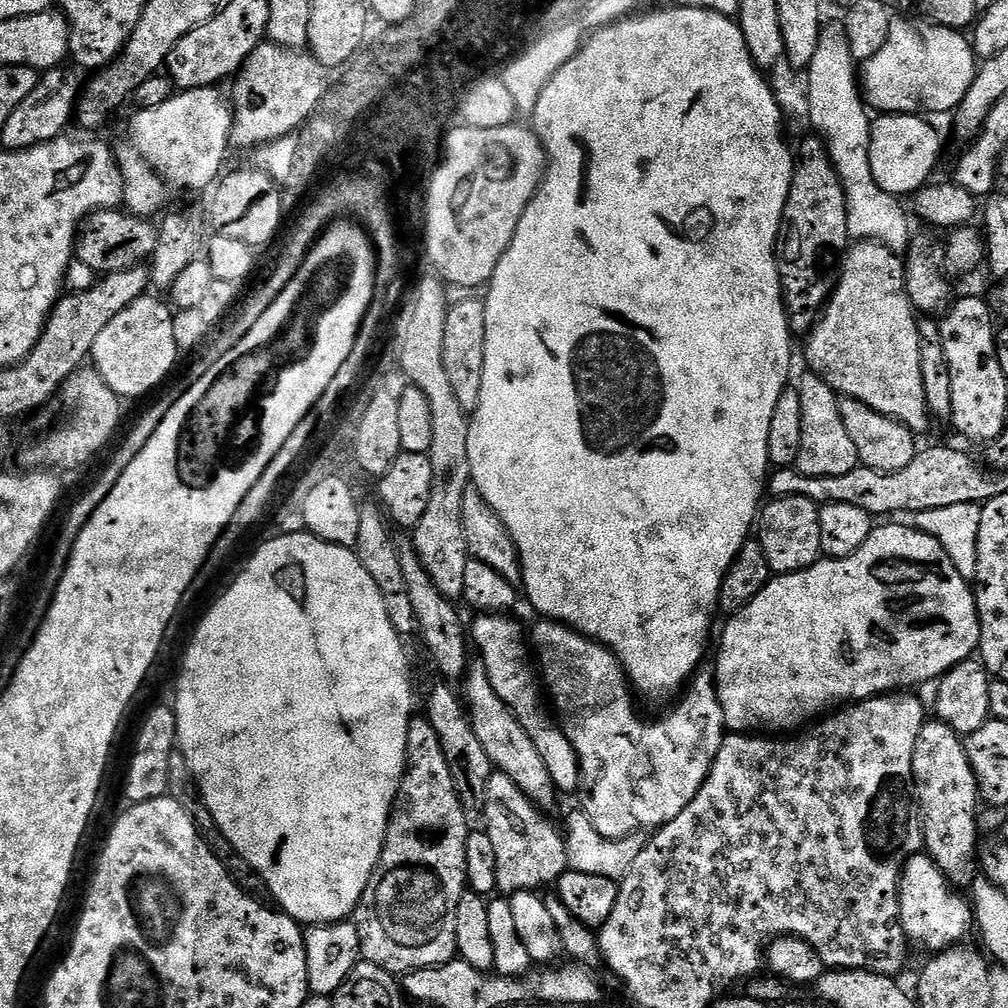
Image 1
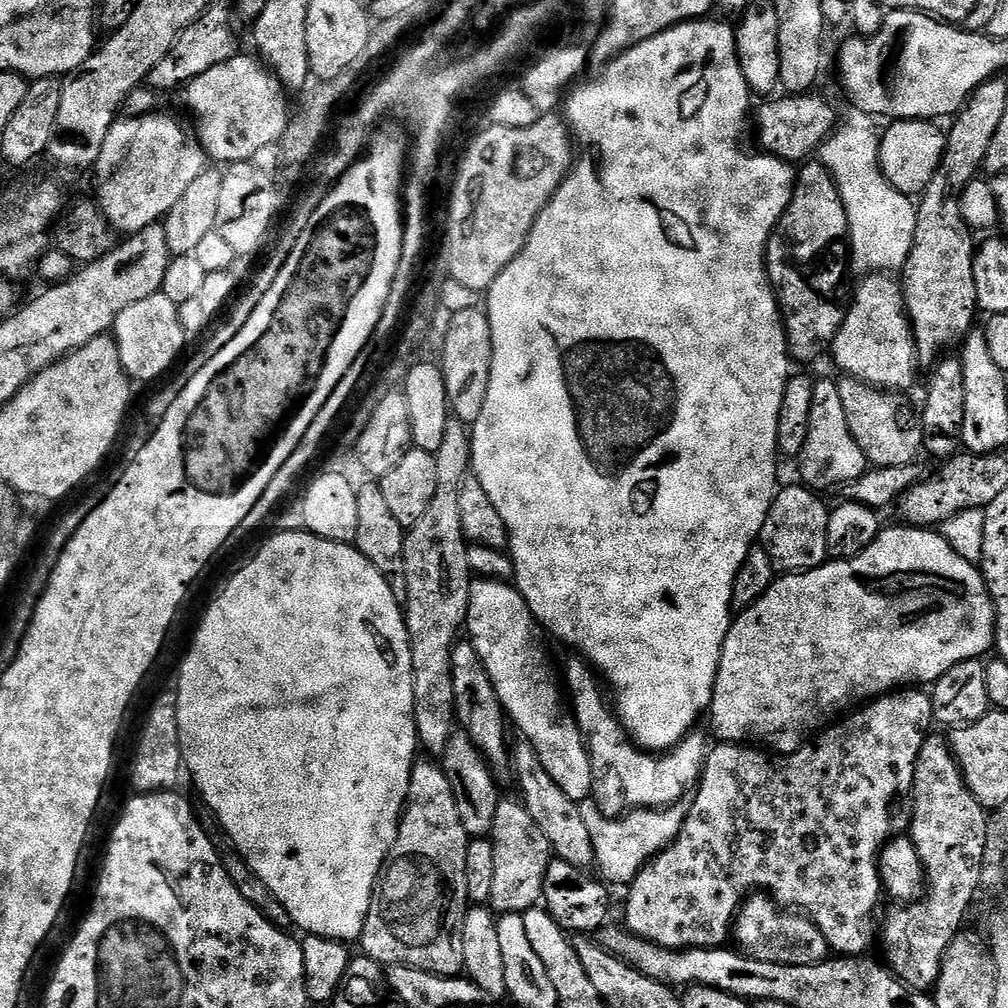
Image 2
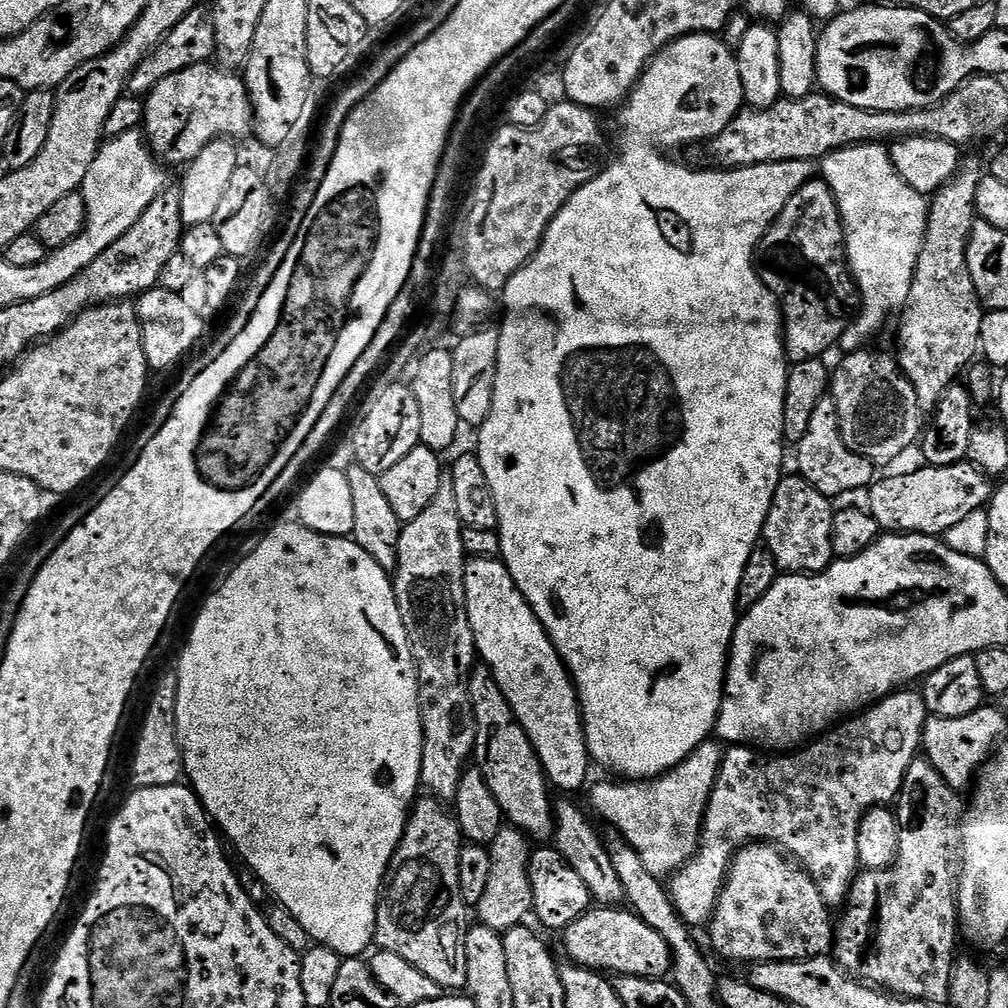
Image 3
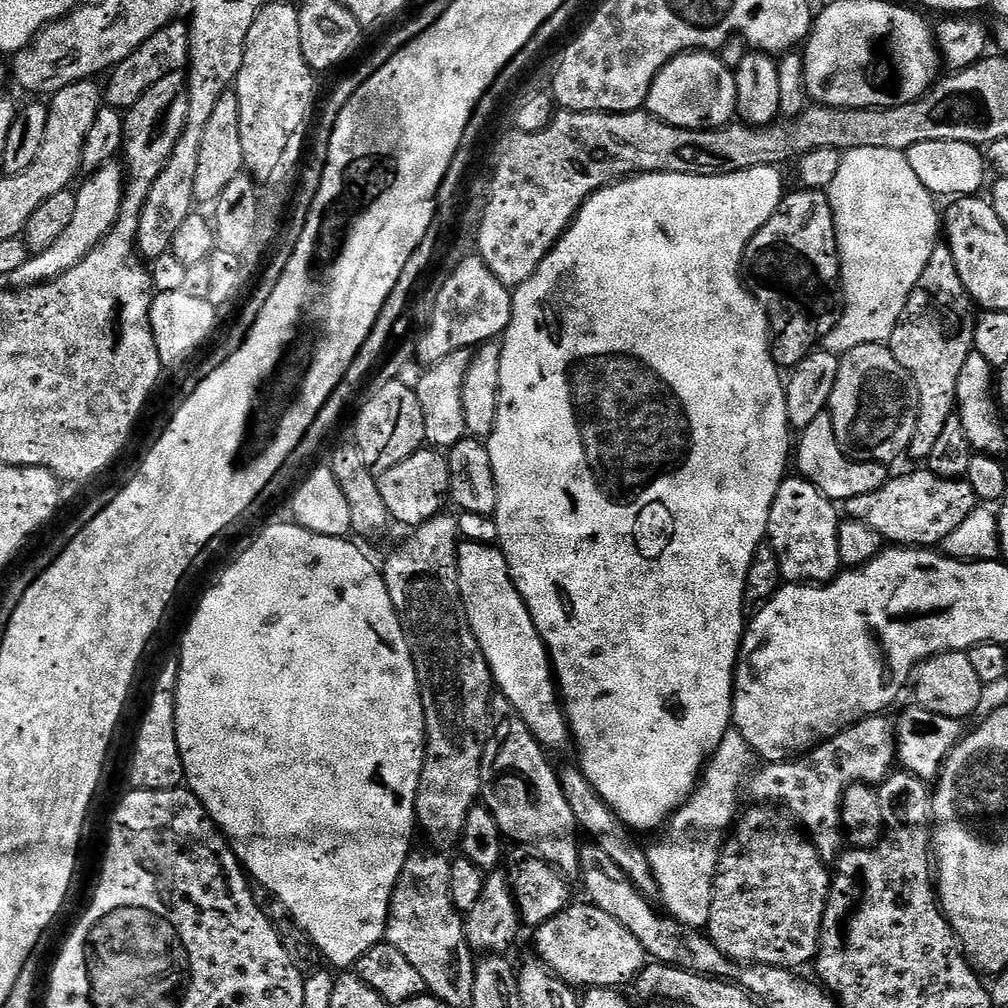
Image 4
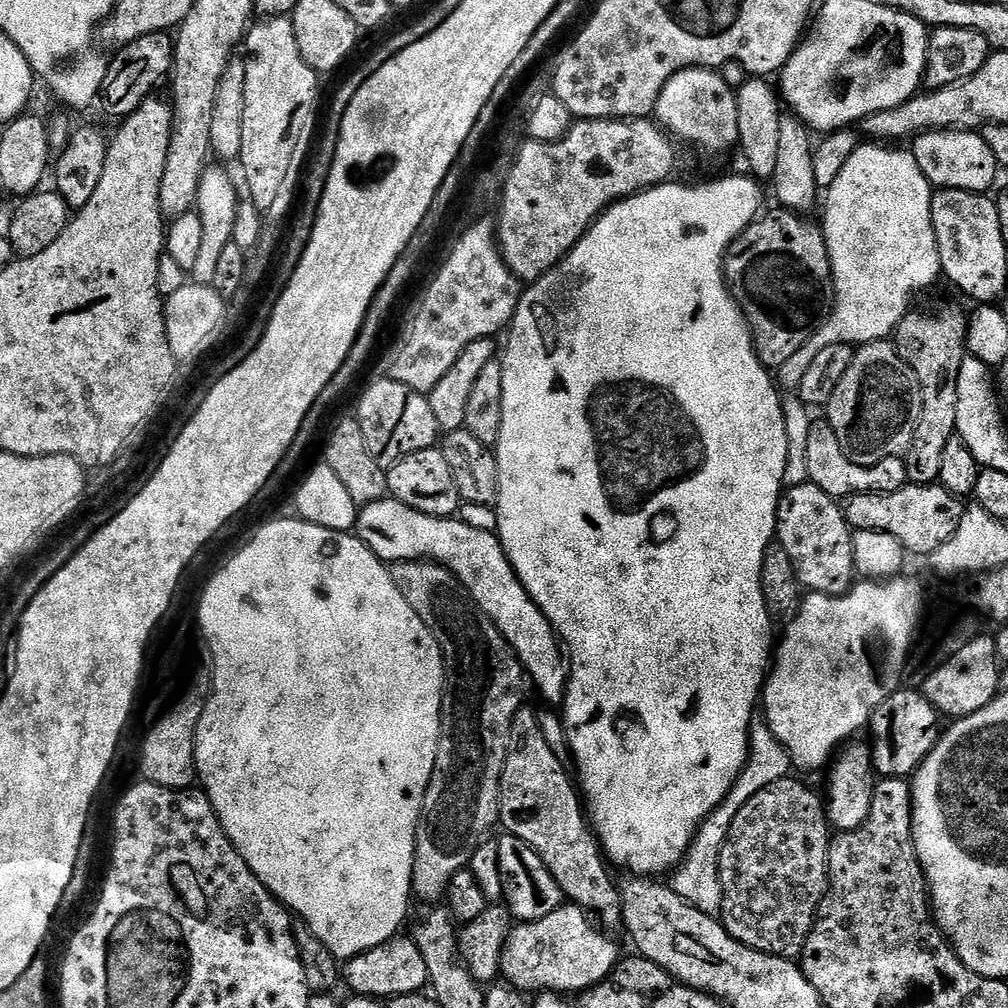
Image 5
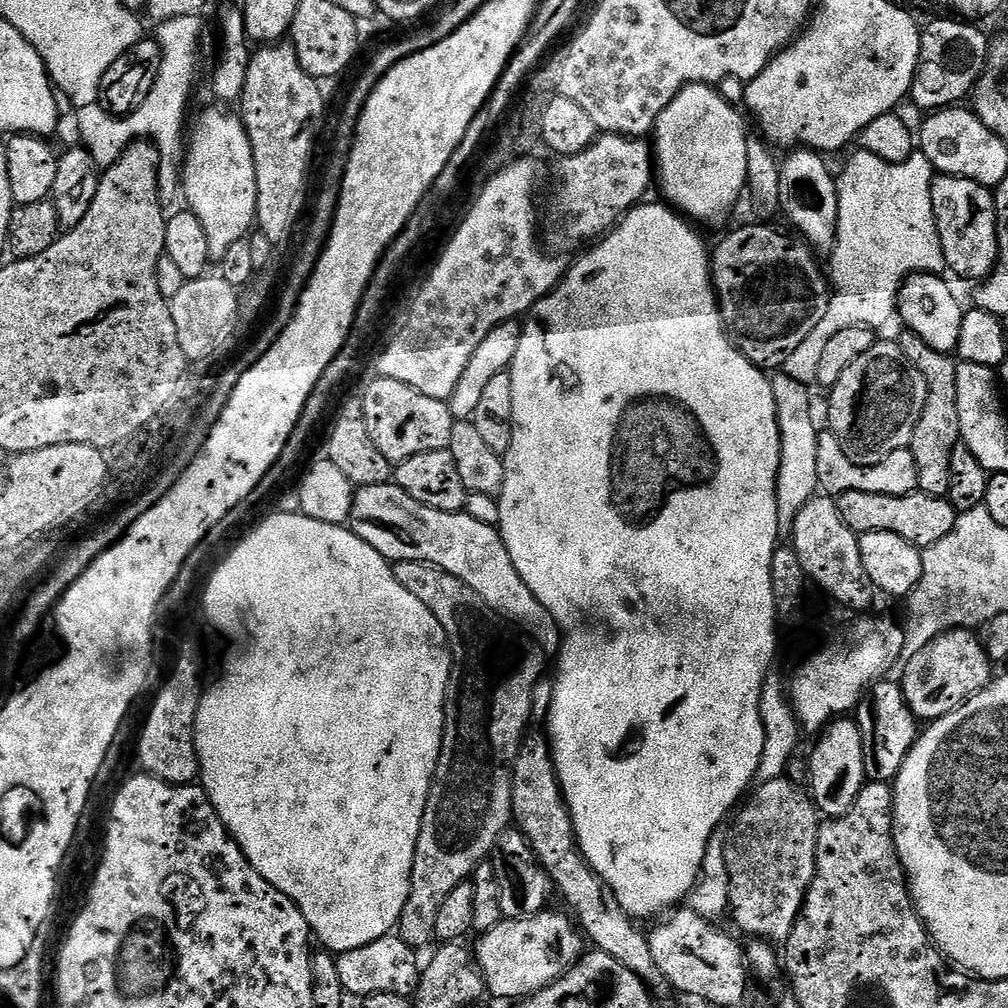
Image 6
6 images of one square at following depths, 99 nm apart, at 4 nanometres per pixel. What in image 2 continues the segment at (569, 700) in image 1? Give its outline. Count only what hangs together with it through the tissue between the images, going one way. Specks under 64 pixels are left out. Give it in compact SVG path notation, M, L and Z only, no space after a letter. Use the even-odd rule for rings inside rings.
M583 658L572 659L576 660L565 666L562 680L570 697L570 711L588 742L594 774L592 796L596 804L608 816L619 817L637 808L666 808L669 804L679 803L688 787L690 790L699 781L704 770L704 761L710 751L707 738L700 730L693 730L675 748L659 754L633 744L609 697L608 700L604 697L605 689L596 669Z

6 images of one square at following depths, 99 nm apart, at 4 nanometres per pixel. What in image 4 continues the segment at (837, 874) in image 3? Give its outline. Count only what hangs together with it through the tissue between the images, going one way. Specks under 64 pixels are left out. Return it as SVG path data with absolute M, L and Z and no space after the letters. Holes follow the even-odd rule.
M884 714L867 716L815 748L795 758L785 759L788 760L785 764L757 767L756 777L754 772L747 781L747 795L749 792L756 799L753 801L768 806L783 806L802 825L821 858L826 862L835 861L842 848L840 808L844 805L846 790L851 784L879 785L888 779L897 763L896 726L886 717Z

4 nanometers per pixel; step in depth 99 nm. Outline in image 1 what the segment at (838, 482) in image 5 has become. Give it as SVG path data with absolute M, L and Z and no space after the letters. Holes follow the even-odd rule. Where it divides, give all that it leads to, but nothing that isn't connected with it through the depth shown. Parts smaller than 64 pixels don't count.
M811 370L805 373L798 381L802 398L802 450L798 450L795 468L810 478L838 478L838 474L846 474L860 464L858 450L854 450L846 422L842 422L841 397L821 376Z

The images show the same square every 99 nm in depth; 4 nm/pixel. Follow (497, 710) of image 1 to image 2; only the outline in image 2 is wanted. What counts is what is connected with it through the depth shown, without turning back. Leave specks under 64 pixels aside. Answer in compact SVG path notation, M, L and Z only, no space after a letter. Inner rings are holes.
M520 742L517 748L515 745L510 752L510 768L514 776L516 772L516 780L520 783L522 803L552 843L553 853L574 866L591 869L596 862L594 842L590 838L590 829L586 827L586 818L582 818L580 813L580 805L562 794L558 782L554 782L554 778L550 778L550 773L546 771L546 766L542 766L542 758L538 758L534 746L526 742Z

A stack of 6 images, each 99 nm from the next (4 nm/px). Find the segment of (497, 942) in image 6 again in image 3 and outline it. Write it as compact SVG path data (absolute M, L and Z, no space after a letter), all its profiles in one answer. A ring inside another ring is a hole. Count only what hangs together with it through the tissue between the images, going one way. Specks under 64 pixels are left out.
M624 906L589 908L578 922L564 929L562 939L571 963L601 974L662 980L669 975L672 966L672 951L666 946L666 938L662 938L658 930L650 930L640 916Z

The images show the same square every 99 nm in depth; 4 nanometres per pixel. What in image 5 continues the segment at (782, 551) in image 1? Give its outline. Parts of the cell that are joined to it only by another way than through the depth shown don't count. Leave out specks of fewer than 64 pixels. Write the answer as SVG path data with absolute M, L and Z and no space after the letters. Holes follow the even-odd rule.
M811 482L793 484L781 495L776 523L778 542L790 554L796 576L808 592L842 596L852 589L858 576L852 541L854 529L846 522L837 497L826 494L826 490Z

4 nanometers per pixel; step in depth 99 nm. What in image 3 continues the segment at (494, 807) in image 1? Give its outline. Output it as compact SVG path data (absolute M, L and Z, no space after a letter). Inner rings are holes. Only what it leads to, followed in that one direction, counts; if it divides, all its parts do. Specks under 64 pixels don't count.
M505 826L501 828L500 832L494 838L492 844L487 845L488 853L490 854L490 878L486 885L486 891L482 893L482 902L478 902L474 906L474 912L478 915L479 923L484 924L490 930L499 932L501 934L509 932L511 928L519 928L525 923L527 916L533 915L532 911L532 887L530 886L530 858L533 854L533 849L530 845L529 837L525 836L523 832L518 829Z

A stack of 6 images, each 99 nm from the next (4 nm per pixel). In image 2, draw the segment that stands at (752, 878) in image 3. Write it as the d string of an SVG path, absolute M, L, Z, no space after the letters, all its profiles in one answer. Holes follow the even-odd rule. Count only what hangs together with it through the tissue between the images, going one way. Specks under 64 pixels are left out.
M753 894L740 905L734 921L734 944L745 956L782 966L820 964L830 956L826 938L811 918L785 910L767 894Z

